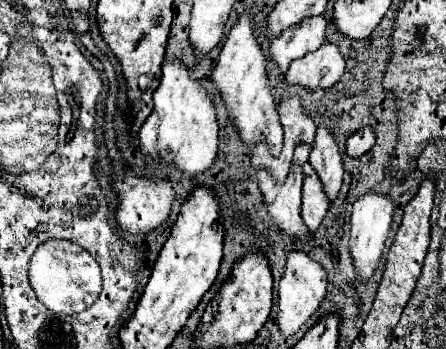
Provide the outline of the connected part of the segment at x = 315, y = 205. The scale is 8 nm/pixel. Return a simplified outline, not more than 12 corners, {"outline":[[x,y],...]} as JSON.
{"outline":[[303,164],[301,218],[317,232],[329,200],[311,164]]}

